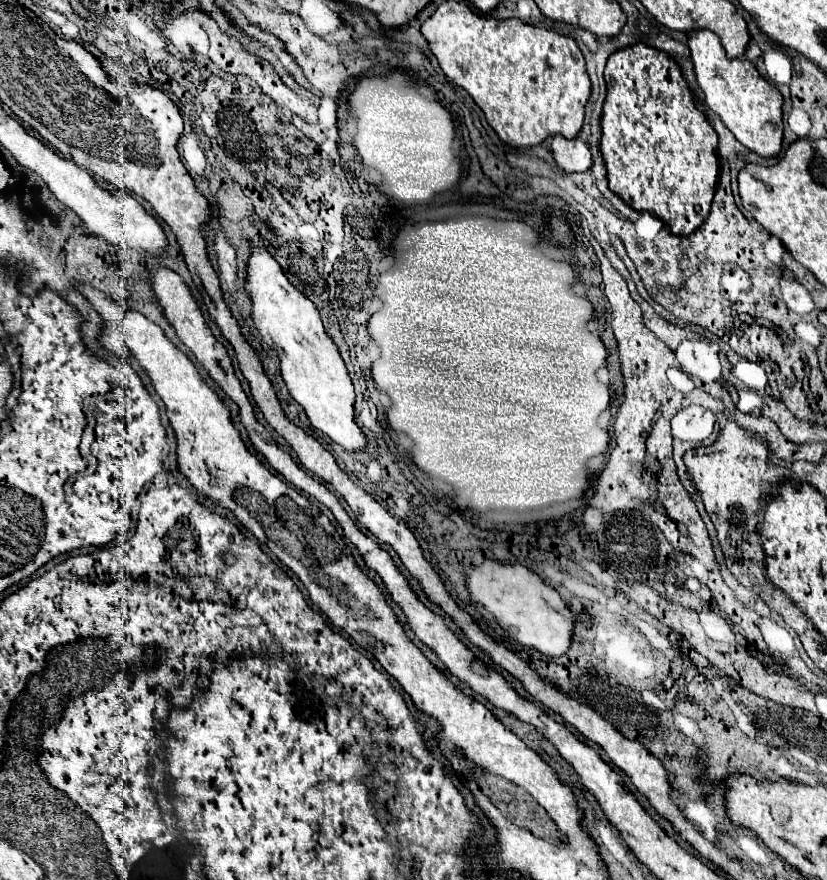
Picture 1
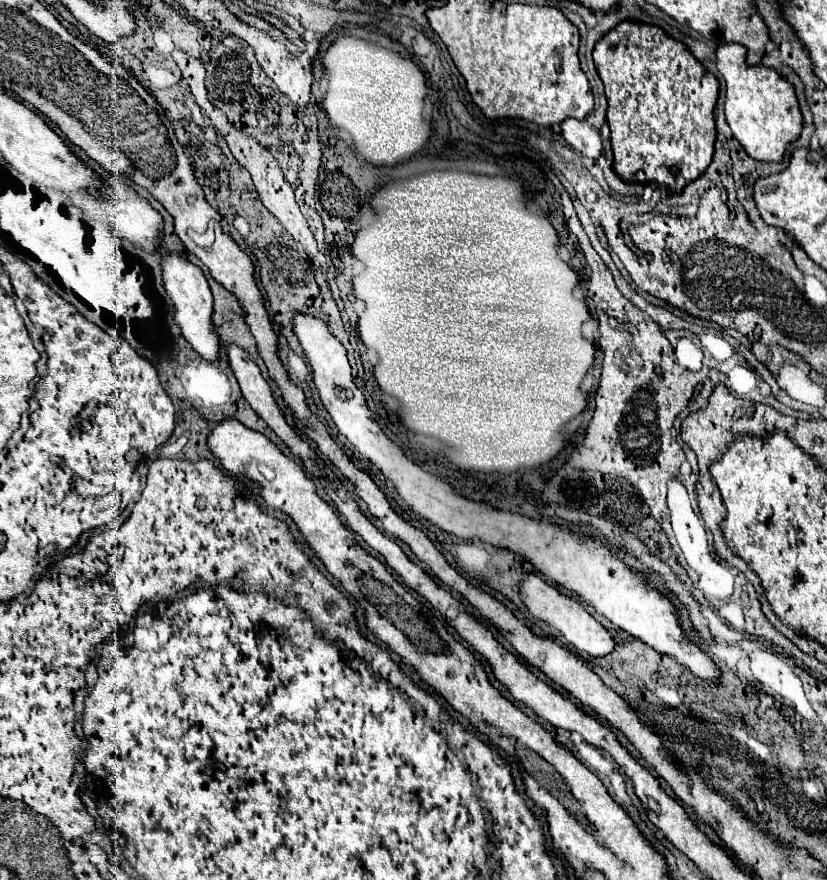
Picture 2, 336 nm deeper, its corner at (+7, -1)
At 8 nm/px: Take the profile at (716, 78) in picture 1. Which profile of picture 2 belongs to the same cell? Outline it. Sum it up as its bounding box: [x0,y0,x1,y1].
[716,43,802,163]

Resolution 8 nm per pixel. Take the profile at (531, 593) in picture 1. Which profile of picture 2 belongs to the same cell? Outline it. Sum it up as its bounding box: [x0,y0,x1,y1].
[520,573,616,657]

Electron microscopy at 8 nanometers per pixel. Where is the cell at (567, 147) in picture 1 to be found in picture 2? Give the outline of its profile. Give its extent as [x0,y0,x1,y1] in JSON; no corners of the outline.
[562,119,602,159]

